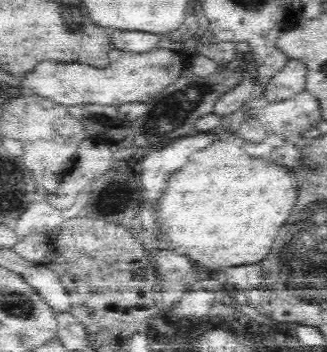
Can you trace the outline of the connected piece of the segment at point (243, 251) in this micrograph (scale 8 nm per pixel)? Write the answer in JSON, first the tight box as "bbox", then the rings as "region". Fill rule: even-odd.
{"bbox":[157,136,299,270],"region":[[[220,136],[208,148],[194,152],[194,160],[172,174],[168,190],[157,208],[159,221],[168,230],[169,245],[184,250],[191,261],[209,270],[262,262],[274,244],[272,240],[276,240],[276,234],[286,224],[299,194],[298,171],[262,158],[252,158],[242,150],[242,144],[228,143],[224,138]]]}

